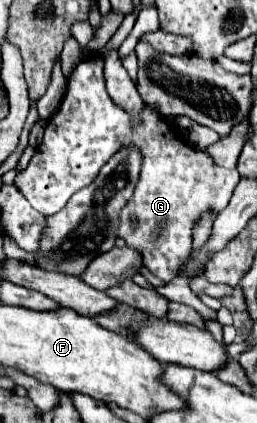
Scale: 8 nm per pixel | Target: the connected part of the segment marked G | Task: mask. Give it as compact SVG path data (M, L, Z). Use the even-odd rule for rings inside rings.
M92 58L92 60L84 60L72 74L72 78L68 80L68 92L58 108L58 112L50 118L46 132L44 132L44 140L38 146L38 150L34 152L28 168L24 172L20 172L16 176L16 188L20 188L20 192L26 196L26 200L30 202L30 206L34 210L38 210L44 216L56 214L58 210L62 210L68 202L68 198L78 192L80 188L88 186L100 172L100 168L124 146L136 146L136 150L142 154L142 170L140 170L140 180L136 184L134 196L128 200L128 206L122 208L120 212L120 226L116 232L116 238L124 238L126 246L136 250L142 258L142 264L156 274L158 278L162 278L164 282L170 282L172 278L176 278L180 274L180 270L186 266L188 258L190 258L190 250L192 250L192 222L196 222L196 218L200 218L200 214L204 214L204 210L214 208L216 212L220 212L220 208L226 208L236 184L240 182L241 176L235 168L229 170L222 168L218 164L214 164L214 160L204 154L202 150L194 148L188 140L184 140L180 134L180 130L168 122L164 116L160 116L154 108L144 106L144 110L140 112L140 120L134 122L130 118L130 114L126 114L120 106L116 106L112 102L112 98L106 92L104 86L104 66L100 58ZM130 216L138 216L138 230L132 230L132 222Z

